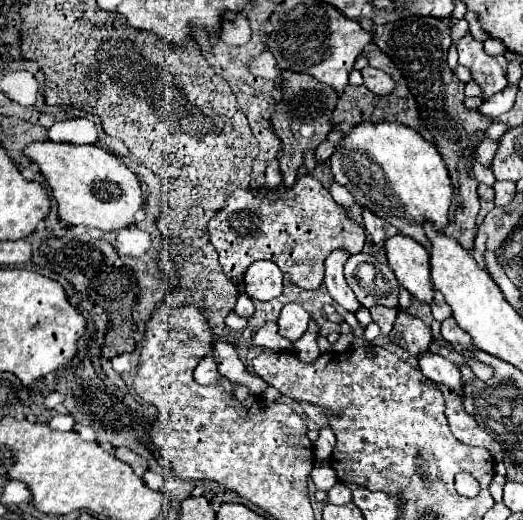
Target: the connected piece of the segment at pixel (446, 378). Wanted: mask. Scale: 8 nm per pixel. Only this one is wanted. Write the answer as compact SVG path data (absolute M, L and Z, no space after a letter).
M424 353L424 355L418 357L418 365L420 365L420 371L426 379L430 379L438 385L452 387L452 391L462 395L462 391L464 391L462 375L460 375L460 369L454 363L450 363L448 359L444 359L440 355Z

